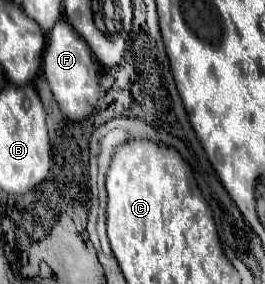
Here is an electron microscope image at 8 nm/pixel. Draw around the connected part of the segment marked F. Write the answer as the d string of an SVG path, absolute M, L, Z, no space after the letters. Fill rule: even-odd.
M67 19L57 21L49 33L47 49L43 55L43 71L65 117L81 121L95 109L99 99L99 79L97 79L99 63L93 61L91 49L87 47L87 43L83 43L83 37L75 33Z

